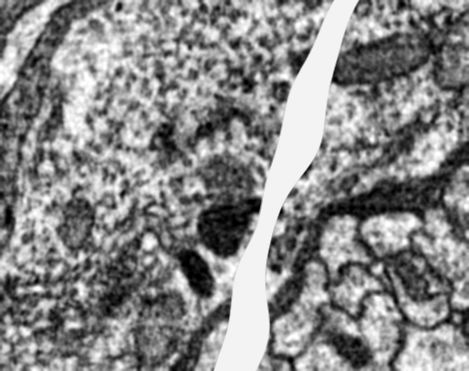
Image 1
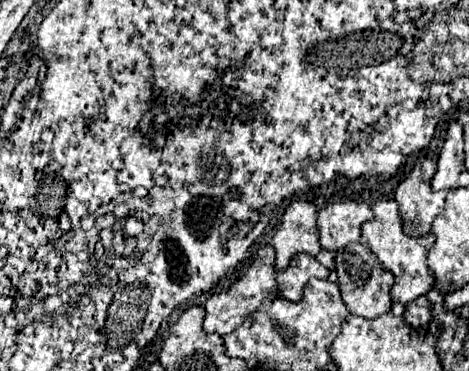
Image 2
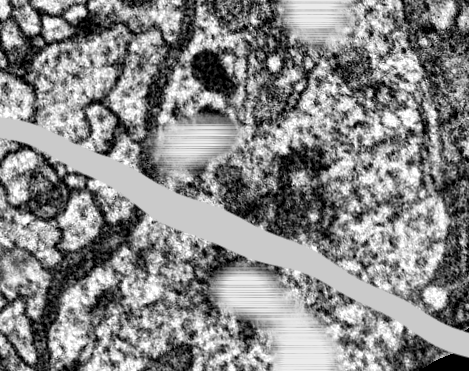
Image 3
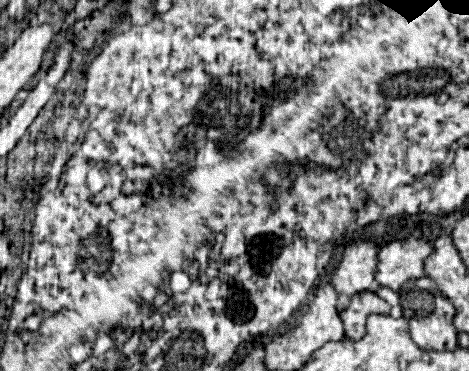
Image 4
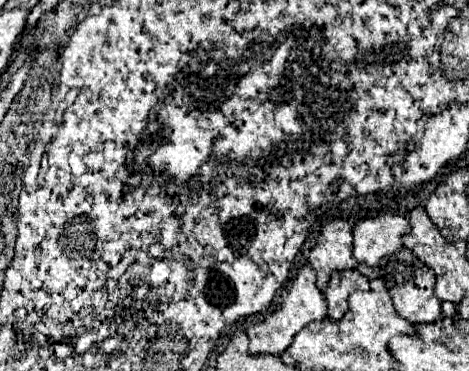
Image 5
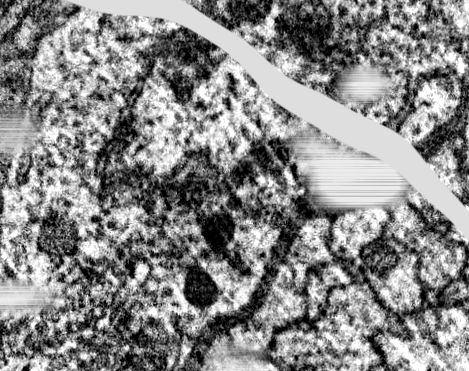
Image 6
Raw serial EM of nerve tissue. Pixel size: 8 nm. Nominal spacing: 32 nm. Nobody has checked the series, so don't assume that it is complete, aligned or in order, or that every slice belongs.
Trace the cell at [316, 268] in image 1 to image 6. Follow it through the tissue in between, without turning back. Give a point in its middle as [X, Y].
[283, 304]

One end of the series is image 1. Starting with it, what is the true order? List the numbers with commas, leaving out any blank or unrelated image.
1, 2, 3, 4, 5, 6

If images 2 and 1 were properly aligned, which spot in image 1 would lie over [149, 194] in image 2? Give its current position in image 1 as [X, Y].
[161, 210]

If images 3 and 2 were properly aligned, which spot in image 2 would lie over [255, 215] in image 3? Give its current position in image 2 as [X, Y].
[212, 121]

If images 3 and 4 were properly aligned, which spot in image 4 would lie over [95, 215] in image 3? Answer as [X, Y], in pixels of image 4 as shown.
[385, 258]

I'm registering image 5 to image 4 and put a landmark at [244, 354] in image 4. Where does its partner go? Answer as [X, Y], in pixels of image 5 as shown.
[227, 337]

